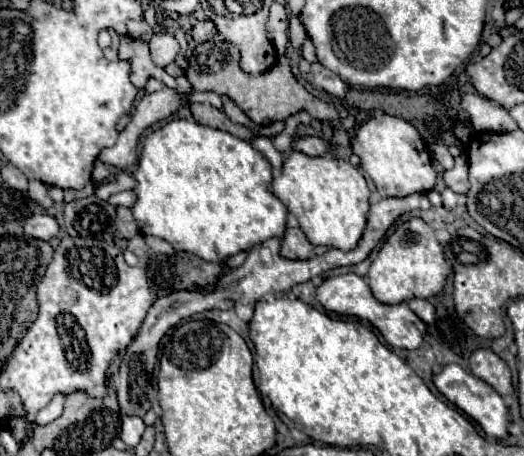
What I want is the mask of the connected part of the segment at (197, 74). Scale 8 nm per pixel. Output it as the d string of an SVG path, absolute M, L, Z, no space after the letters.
M213 39L197 45L193 55L189 57L191 87L195 91L215 91L217 95L229 95L247 113L251 121L261 125L273 123L273 121L285 121L287 117L299 111L307 111L313 119L319 119L319 121L329 121L339 117L335 107L313 97L303 85L299 85L299 81L291 71L291 61L285 55L279 57L279 61L273 67L269 67L259 75L245 73L239 67L239 59L241 59L239 49L229 41Z

